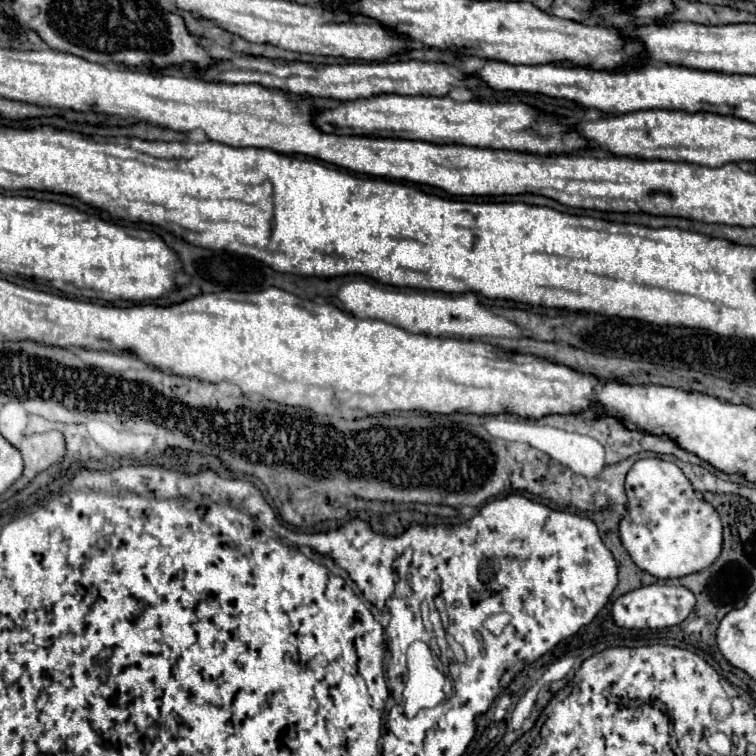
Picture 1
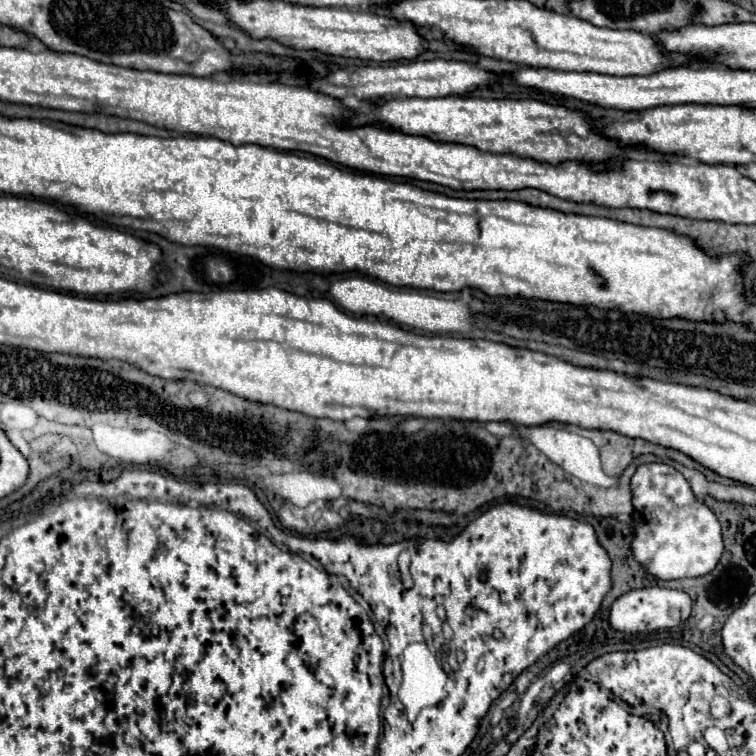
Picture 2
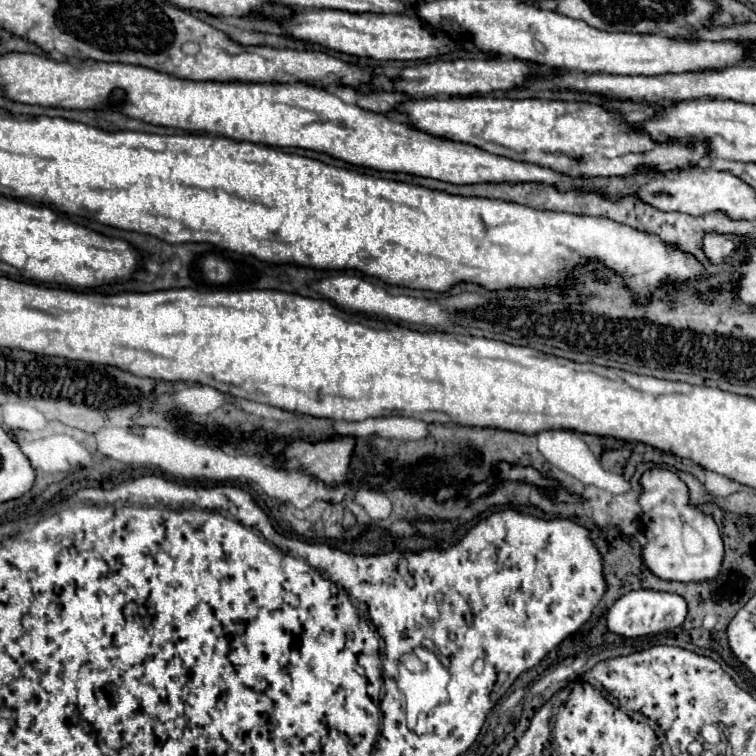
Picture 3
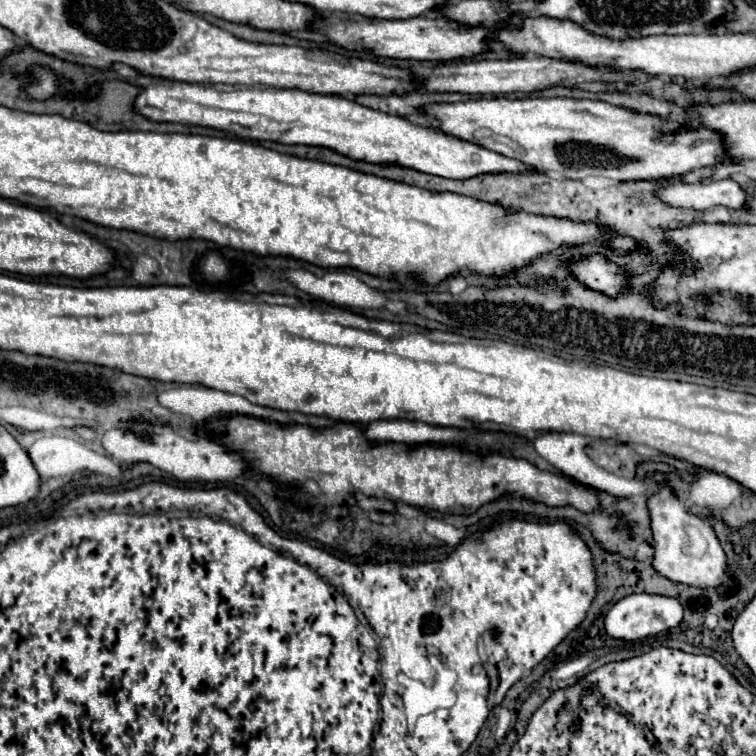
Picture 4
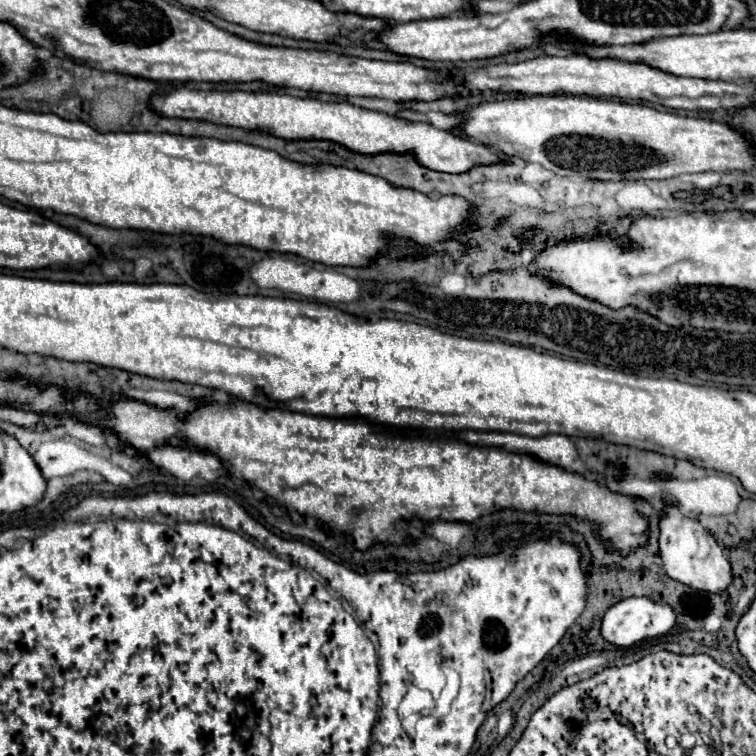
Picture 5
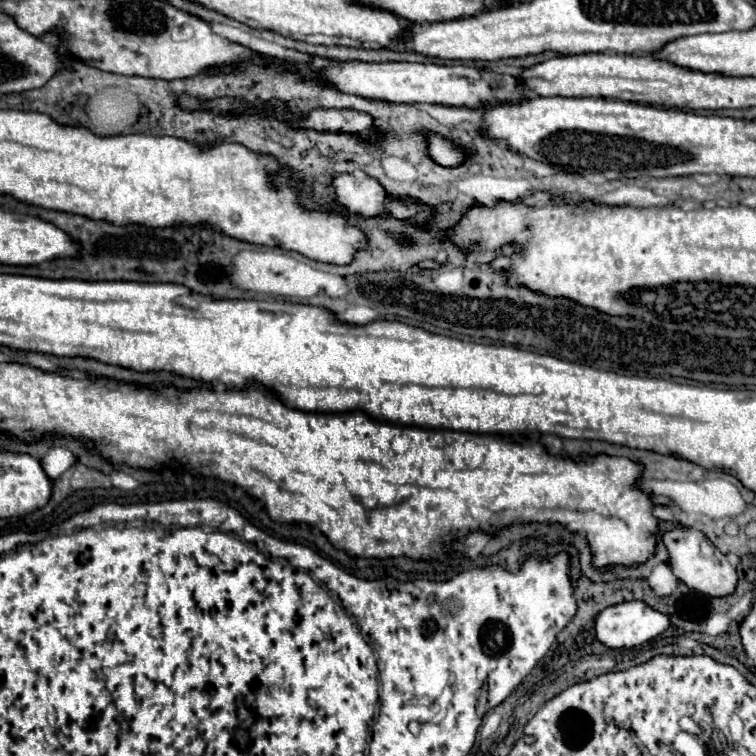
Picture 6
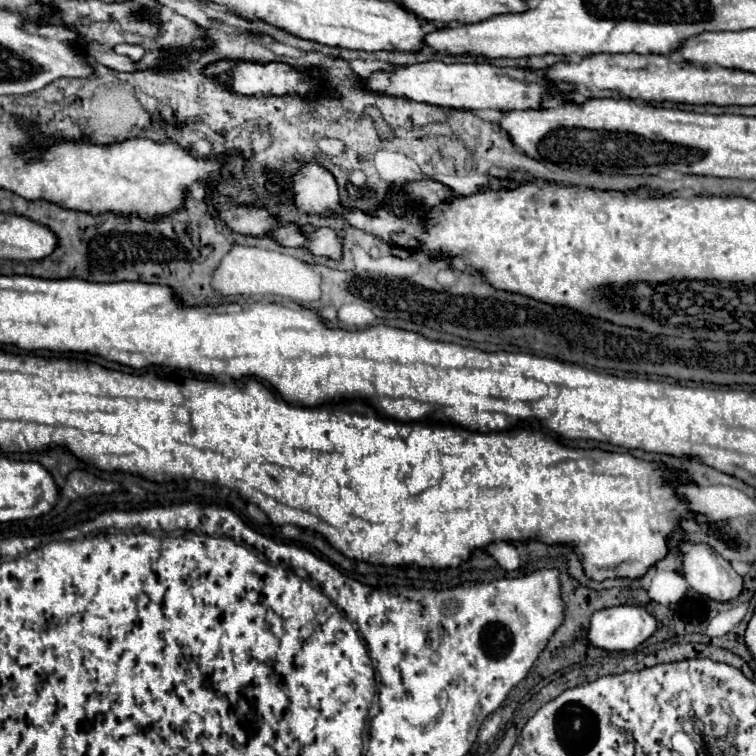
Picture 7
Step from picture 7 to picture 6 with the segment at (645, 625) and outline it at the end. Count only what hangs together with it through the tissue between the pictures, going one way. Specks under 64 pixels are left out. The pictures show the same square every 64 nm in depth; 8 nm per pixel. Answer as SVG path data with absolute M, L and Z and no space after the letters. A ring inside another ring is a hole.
M622 602L596 616L596 638L608 648L636 648L662 634L670 622L644 602Z

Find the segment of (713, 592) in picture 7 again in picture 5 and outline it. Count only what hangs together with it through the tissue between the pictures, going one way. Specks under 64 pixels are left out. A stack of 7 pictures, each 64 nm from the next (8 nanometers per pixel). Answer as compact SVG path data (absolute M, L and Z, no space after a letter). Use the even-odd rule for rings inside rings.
M668 508L664 518L660 520L660 560L666 568L666 574L694 590L702 592L724 592L734 576L732 566L722 550L722 546L714 540L714 536L702 528L696 520L686 518L678 508Z

